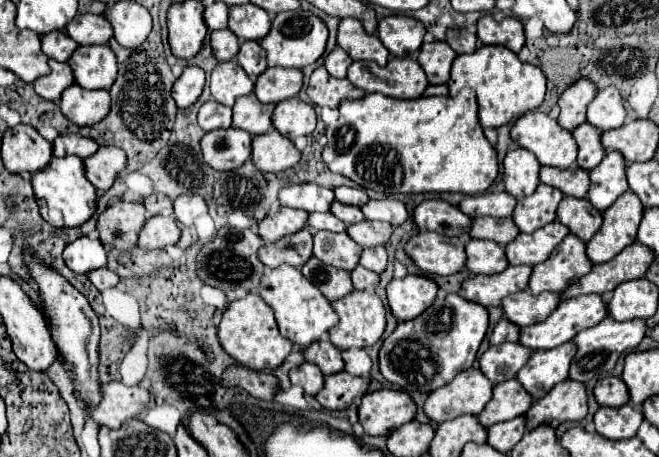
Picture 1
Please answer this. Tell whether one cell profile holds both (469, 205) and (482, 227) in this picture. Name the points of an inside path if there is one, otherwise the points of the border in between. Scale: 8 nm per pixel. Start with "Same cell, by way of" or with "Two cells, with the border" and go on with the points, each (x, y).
Two cells, with the border (472, 219), (487, 216), (496, 219), (510, 217)

